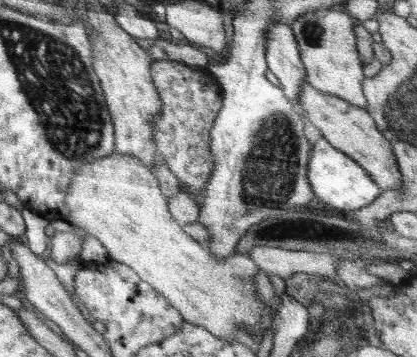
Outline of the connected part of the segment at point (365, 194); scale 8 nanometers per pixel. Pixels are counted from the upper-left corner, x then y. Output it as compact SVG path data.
M323 137L312 145L307 170L307 182L311 185L314 196L335 210L355 210L366 207L383 191L362 166L359 166L350 156L333 148Z

